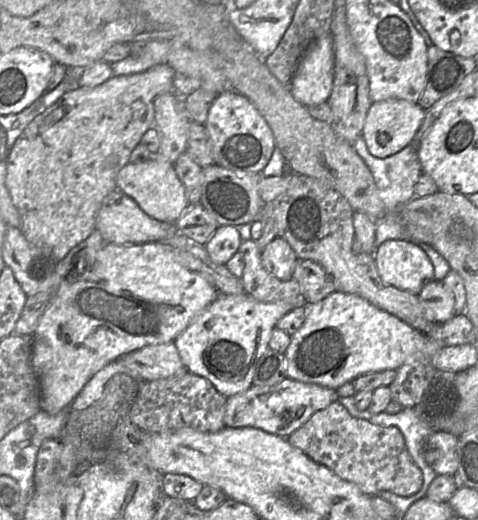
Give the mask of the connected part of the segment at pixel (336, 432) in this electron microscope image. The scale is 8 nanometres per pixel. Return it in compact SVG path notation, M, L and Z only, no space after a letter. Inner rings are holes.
M338 400L314 412L287 440L312 460L356 484L369 495L389 491L409 496L422 486L422 473L409 454L401 431L395 426L376 425L354 417Z

